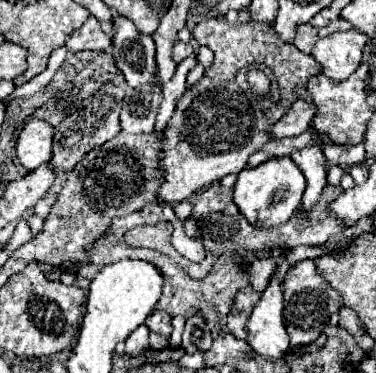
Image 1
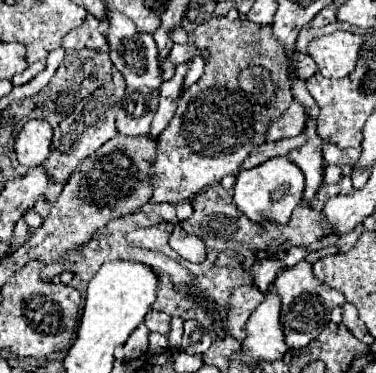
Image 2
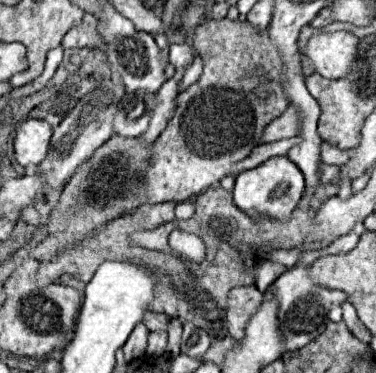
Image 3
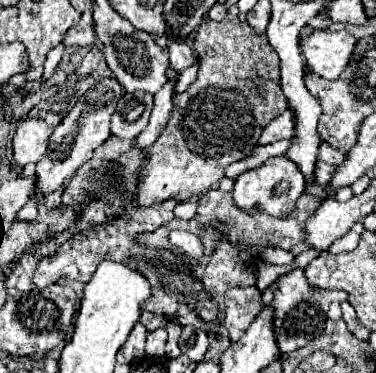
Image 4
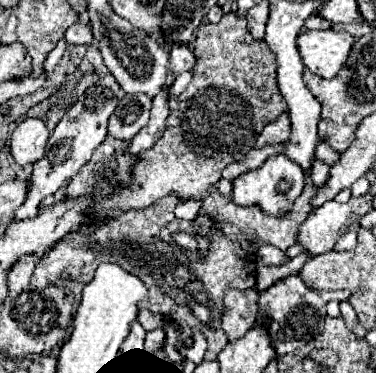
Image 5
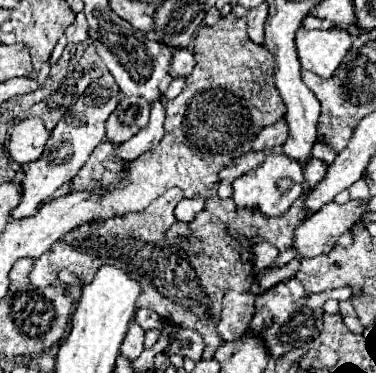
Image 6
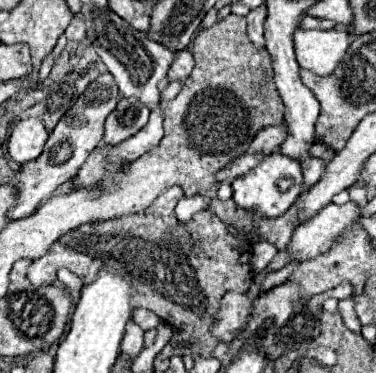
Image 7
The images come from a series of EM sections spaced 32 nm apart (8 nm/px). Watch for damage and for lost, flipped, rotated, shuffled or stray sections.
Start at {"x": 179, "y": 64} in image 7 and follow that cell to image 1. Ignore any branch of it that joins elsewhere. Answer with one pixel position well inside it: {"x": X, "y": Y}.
{"x": 182, "y": 51}

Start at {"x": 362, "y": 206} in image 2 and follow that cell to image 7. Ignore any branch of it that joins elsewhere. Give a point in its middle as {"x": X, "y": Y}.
{"x": 313, "y": 239}

